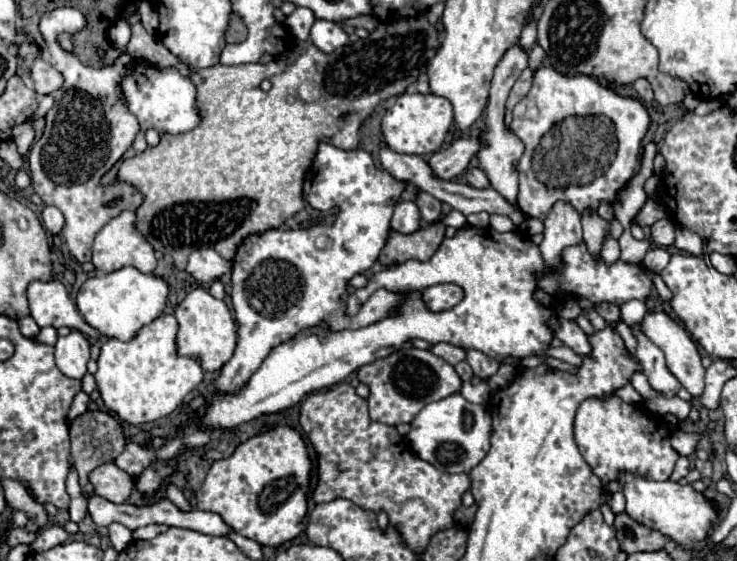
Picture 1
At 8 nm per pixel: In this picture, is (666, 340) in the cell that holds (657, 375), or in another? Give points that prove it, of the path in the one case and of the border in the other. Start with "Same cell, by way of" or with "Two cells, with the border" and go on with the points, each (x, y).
Two cells, with the border (641, 322), (644, 333), (650, 338), (650, 341), (653, 341), (654, 345), (657, 345), (664, 352), (666, 365), (670, 373), (680, 381), (682, 387)

